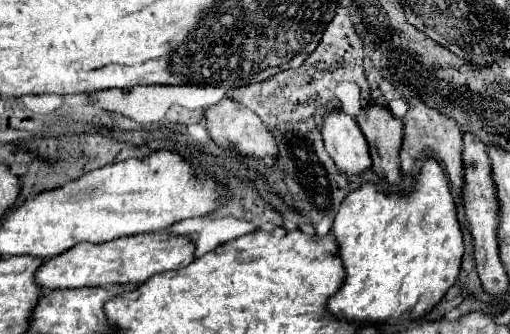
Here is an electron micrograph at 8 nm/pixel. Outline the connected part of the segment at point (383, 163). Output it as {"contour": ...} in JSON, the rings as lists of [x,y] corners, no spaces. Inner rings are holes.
{"contour":[[[370,103],[368,111],[362,111],[356,121],[370,145],[370,155],[374,163],[372,171],[376,171],[382,181],[400,187],[400,147],[404,125],[390,113],[390,109],[374,103]]]}

